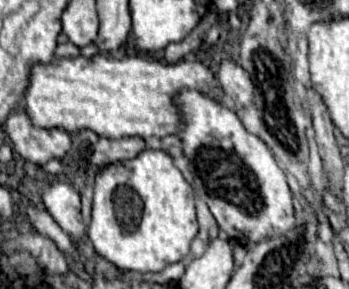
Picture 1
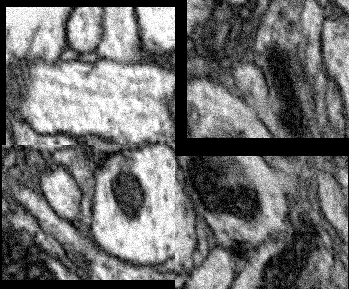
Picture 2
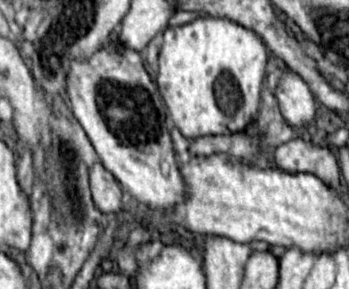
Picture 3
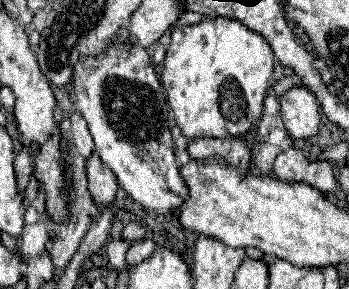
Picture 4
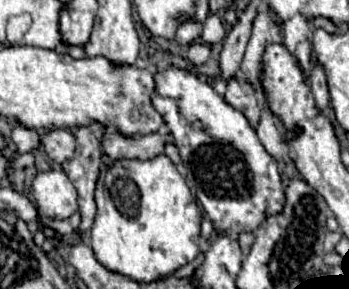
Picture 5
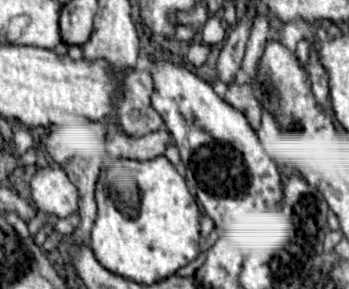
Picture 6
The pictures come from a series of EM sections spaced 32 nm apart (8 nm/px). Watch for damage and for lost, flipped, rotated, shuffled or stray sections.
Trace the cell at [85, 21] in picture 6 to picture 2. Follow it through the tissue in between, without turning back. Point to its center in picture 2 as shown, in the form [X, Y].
[84, 25]

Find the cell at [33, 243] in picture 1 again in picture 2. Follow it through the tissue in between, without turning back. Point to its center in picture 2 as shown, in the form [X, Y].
[47, 243]

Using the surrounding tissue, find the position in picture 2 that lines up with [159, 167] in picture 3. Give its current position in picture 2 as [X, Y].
[200, 114]

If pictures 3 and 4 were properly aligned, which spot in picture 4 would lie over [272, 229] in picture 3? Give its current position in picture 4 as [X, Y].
[265, 237]

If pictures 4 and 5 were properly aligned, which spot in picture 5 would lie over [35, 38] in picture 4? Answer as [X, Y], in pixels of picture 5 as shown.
[330, 226]

